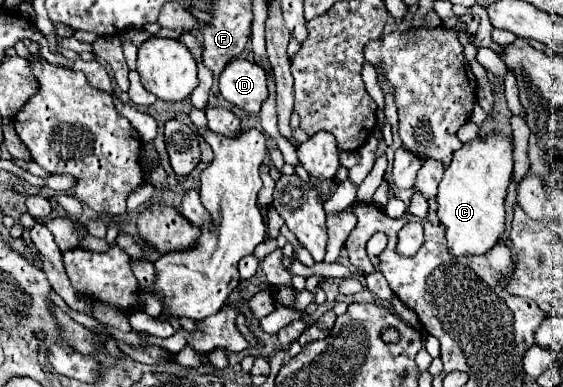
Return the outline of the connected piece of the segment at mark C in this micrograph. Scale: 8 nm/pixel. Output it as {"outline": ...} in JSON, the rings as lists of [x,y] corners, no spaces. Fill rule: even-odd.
{"outline":[[[487,134],[483,138],[465,142],[463,148],[453,154],[453,160],[445,170],[437,192],[437,202],[439,202],[437,214],[441,218],[441,224],[445,224],[445,236],[447,236],[449,252],[453,256],[483,254],[489,248],[493,248],[493,244],[499,240],[499,236],[505,230],[505,196],[511,184],[511,174],[513,174],[513,136]]]}

